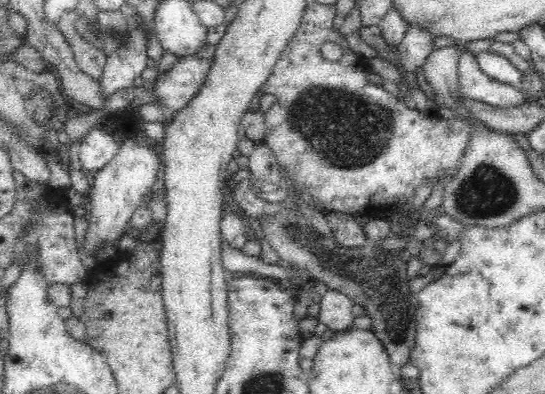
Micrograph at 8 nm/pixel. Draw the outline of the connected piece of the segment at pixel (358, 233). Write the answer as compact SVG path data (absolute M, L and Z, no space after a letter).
M328 212L325 217L331 226L333 237L345 248L362 248L370 243L364 228L355 222L354 216Z

